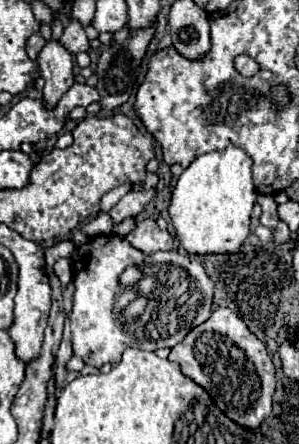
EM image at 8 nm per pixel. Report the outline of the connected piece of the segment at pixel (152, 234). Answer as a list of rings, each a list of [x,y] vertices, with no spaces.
[[[146,218],[138,222],[138,226],[126,236],[126,240],[144,254],[152,254],[158,250],[174,250],[174,238],[160,230],[154,218]]]

